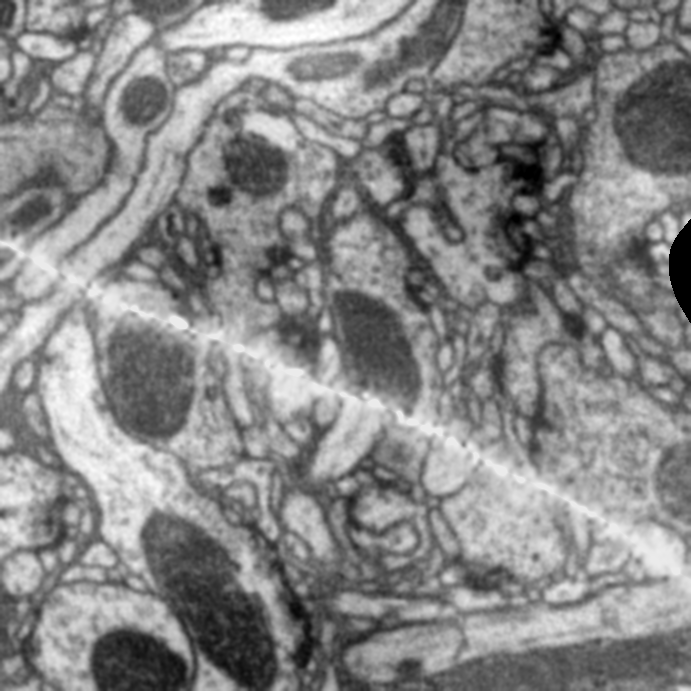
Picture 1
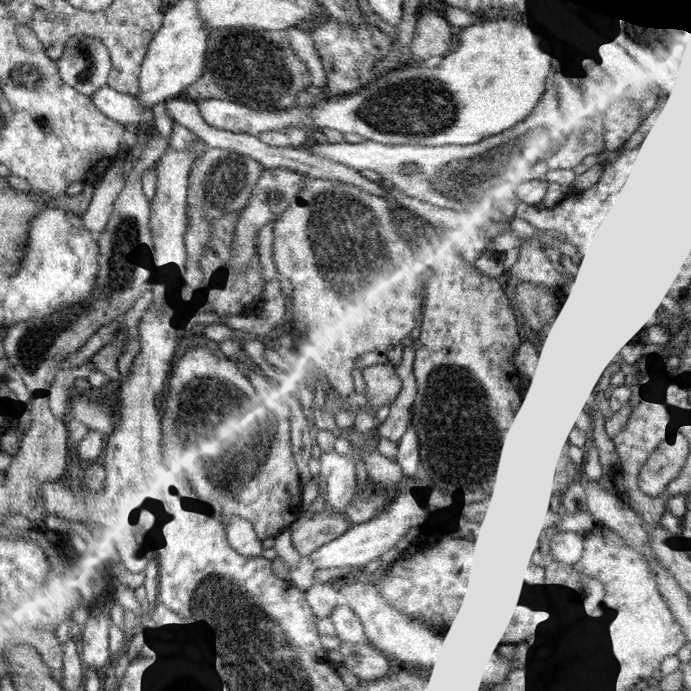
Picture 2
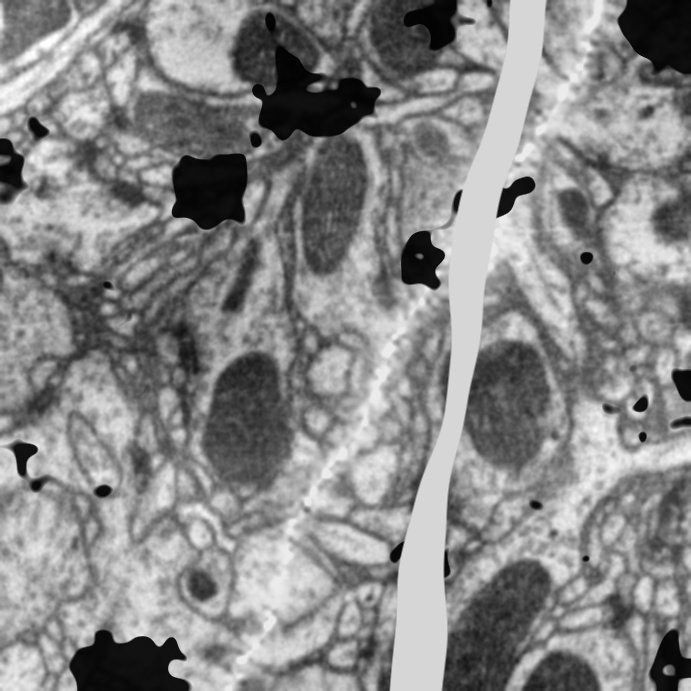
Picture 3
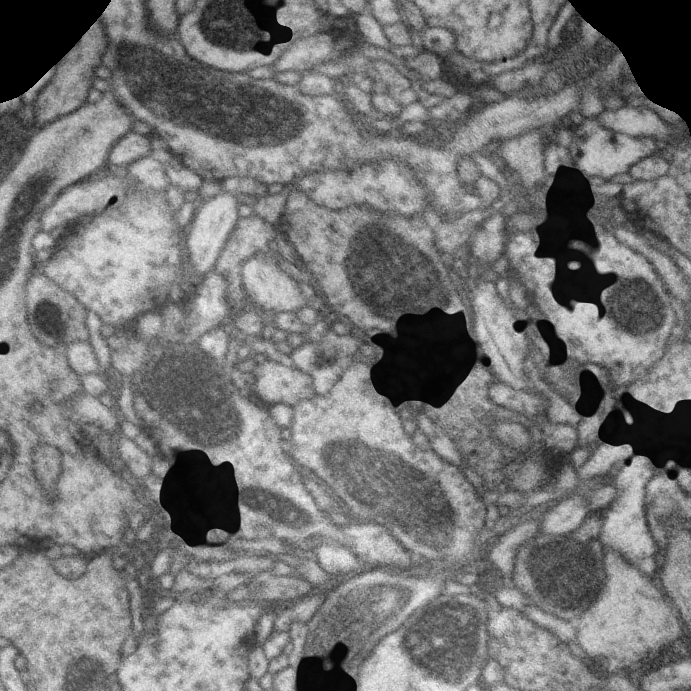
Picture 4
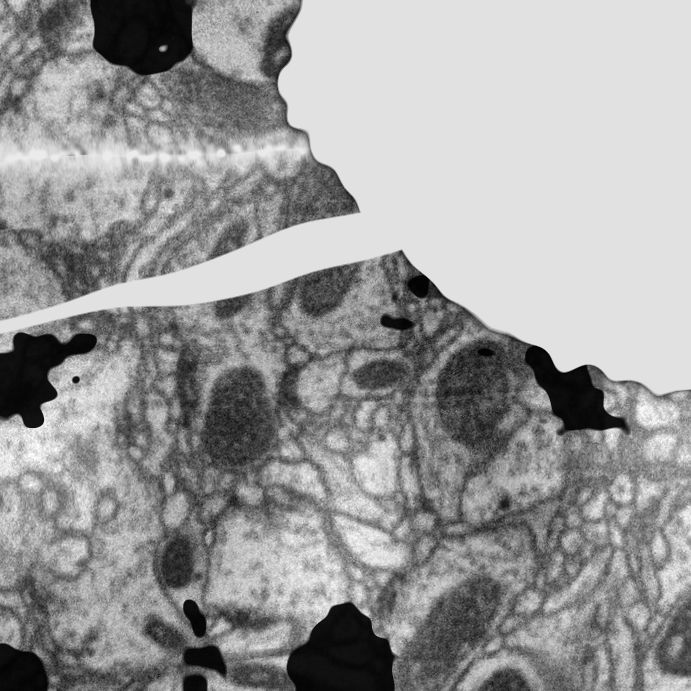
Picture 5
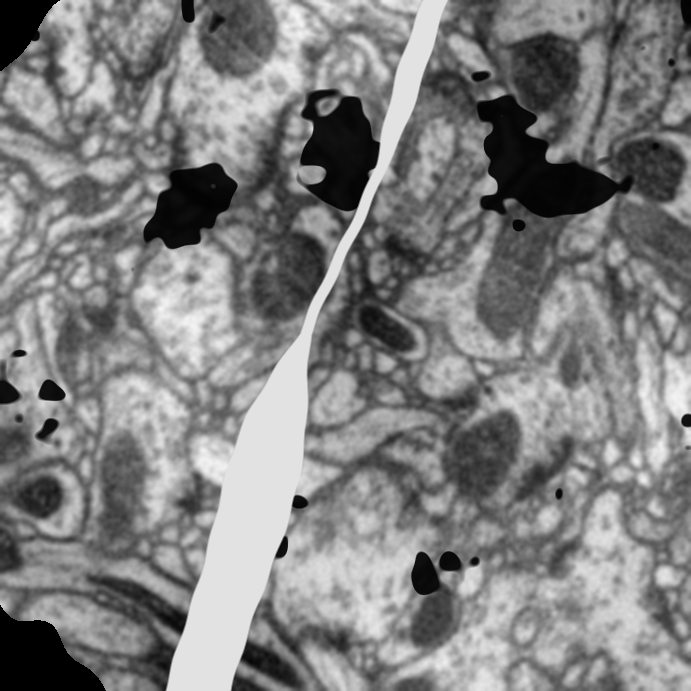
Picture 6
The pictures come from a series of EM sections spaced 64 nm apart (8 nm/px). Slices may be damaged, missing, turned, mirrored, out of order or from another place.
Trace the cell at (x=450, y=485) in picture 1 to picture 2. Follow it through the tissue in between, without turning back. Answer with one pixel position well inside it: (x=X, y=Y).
(x=568, y=548)

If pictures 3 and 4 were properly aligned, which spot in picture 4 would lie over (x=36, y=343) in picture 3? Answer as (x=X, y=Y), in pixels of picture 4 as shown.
(x=78, y=590)

